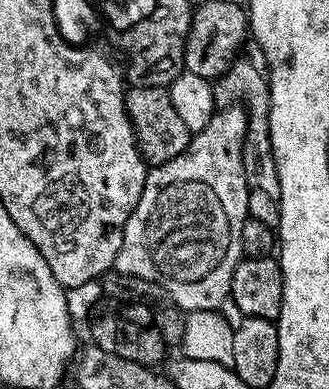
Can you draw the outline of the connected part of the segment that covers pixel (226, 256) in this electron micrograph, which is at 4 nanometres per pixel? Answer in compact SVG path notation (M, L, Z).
M229 103L224 107L218 108L213 114L213 118L207 123L207 127L196 130L189 138L189 145L185 152L179 154L175 159L171 159L167 163L150 168L145 174L145 186L139 195L139 203L135 203L135 207L131 211L131 215L125 224L123 231L123 243L119 247L119 255L115 266L116 272L122 277L138 277L139 279L147 279L151 283L159 283L159 287L163 287L163 291L177 304L177 308L186 314L195 311L207 311L208 309L220 310L221 304L230 300L229 288L231 287L231 279L235 275L235 267L243 259L241 252L241 236L243 235L243 223L249 216L249 180L245 177L243 171L243 159L241 152L245 146L245 130L249 127L249 119L245 115L245 110L240 104Z

